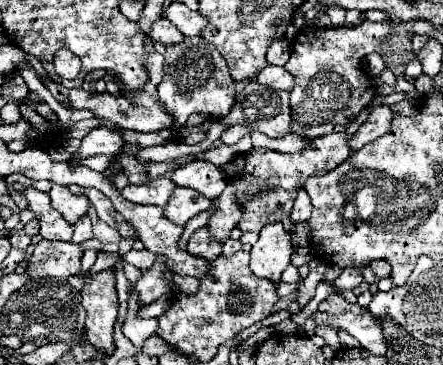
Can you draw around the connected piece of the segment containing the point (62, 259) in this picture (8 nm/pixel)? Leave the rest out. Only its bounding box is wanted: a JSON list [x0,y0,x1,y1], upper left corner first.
[26,239,84,279]

